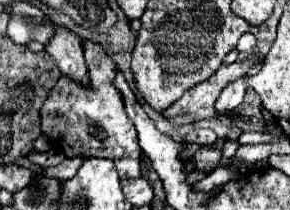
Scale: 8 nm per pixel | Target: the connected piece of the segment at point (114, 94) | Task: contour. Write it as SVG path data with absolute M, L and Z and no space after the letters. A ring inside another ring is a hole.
M91 39L83 41L83 55L89 71L89 83L81 85L71 77L61 75L41 107L43 135L47 135L67 157L89 155L111 159L119 171L119 177L141 177L141 147L137 143L137 131L125 113L121 93L113 85L117 65L105 49Z

